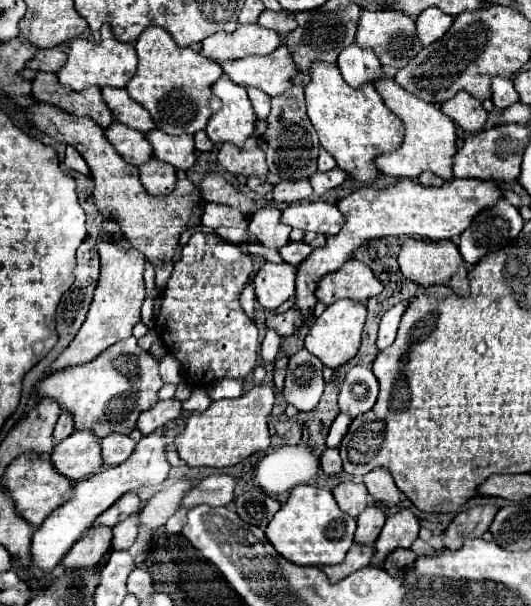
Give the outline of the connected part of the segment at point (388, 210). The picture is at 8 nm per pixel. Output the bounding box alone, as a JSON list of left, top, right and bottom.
[294,179,500,317]

